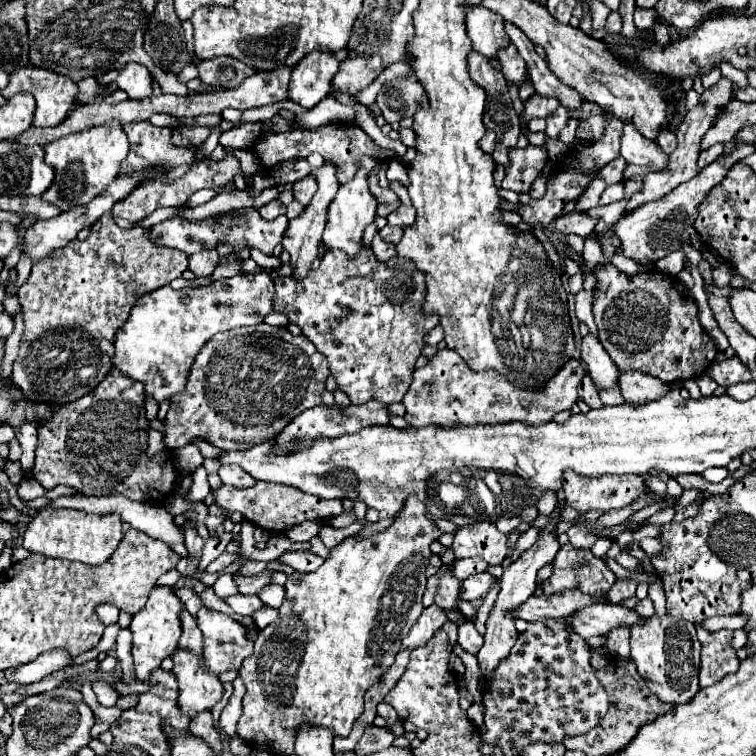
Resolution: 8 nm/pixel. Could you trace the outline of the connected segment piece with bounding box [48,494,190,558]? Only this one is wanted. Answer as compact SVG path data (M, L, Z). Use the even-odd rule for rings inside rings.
M74 494L74 496L62 496L62 498L56 498L50 502L48 506L50 510L60 510L60 508L72 508L72 510L82 510L82 512L90 512L90 514L120 514L122 520L126 524L130 524L132 528L152 536L152 538L158 538L162 542L166 542L170 546L170 550L174 550L180 558L188 558L188 550L186 550L186 544L184 544L184 534L182 530L174 524L174 514L170 514L164 506L152 506L152 504L146 504L146 502L138 502L138 500L130 500L126 498L124 494L108 494L108 496L84 496L84 494Z

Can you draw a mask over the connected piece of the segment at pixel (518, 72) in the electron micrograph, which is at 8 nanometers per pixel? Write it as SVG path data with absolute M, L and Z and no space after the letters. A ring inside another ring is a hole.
M510 44L504 50L500 50L498 52L498 60L500 60L502 74L508 80L508 84L520 88L526 82L526 64L522 62L522 56L514 48L514 44Z

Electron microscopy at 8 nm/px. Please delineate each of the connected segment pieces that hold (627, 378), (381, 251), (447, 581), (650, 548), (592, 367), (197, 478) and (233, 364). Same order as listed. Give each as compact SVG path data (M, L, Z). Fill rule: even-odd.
M630 370L630 372L622 372L620 390L628 404L646 404L664 396L668 392L668 386L654 376Z
M376 234L374 240L372 240L372 250L374 250L374 254L376 254L376 258L378 258L380 262L386 262L386 260L390 260L392 256L396 256L396 246L384 242L378 234Z
M446 564L446 572L442 574L438 590L436 590L436 596L434 596L434 604L438 604L444 610L456 610L456 602L460 600L458 598L460 580L450 574L450 566L452 564Z
M644 538L644 540L640 540L640 546L648 556L654 556L662 550L662 544L660 544L658 538Z
M588 334L580 342L580 358L588 368L596 388L614 388L618 382L618 368L598 342L596 334Z
M198 466L196 470L194 470L194 474L192 474L192 486L190 486L190 490L184 494L184 500L188 500L188 502L202 502L202 500L206 500L206 496L210 494L210 484L208 484L208 480L206 480L206 470L204 470L204 466Z
M258 324L228 330L226 334L216 334L210 338L210 342L206 342L206 346L202 346L198 358L194 358L186 390L170 398L170 410L164 418L162 440L170 450L182 448L194 438L204 438L220 450L242 450L242 446L256 446L258 442L272 440L294 416L322 404L320 396L326 390L324 380L328 376L328 362L314 348L314 344L306 340L306 336L292 336L286 328Z

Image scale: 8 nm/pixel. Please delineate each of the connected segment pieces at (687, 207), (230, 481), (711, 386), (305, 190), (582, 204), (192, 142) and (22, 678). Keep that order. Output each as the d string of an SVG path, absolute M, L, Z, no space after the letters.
M738 144L738 146L734 146L734 150L728 156L722 154L712 164L702 168L690 182L684 182L676 190L666 194L664 198L648 202L648 204L636 208L634 212L622 216L618 220L618 224L614 226L614 234L618 234L618 238L622 240L622 254L626 258L632 258L638 264L650 264L650 262L656 262L656 260L680 250L682 244L690 242L690 238L694 234L694 220L698 218L700 202L704 202L708 192L724 180L726 172L734 164L742 162L746 156L750 156L750 152L754 152L754 144Z
M222 464L220 470L218 470L218 476L220 476L220 480L222 480L224 484L234 486L234 488L250 488L250 486L256 482L256 480L254 480L250 474L246 474L240 466L226 466L226 464Z
M704 373L696 379L696 382L700 388L701 394L705 397L712 396L718 384L712 380L712 378Z
M306 176L306 178L298 180L298 182L294 182L292 192L294 192L294 198L302 206L308 206L310 200L312 200L312 196L314 196L314 192L316 192L316 180L314 180L314 176Z
M594 180L594 182L588 186L588 190L586 190L586 192L584 192L584 194L578 198L578 202L576 202L576 210L586 212L586 210L590 210L590 208L598 206L600 196L606 187L607 185L603 180Z
M178 128L172 132L172 144L174 146L184 146L184 148L192 148L192 146L200 146L208 136L210 136L210 128Z
M50 650L48 654L42 654L40 658L28 662L24 666L6 670L6 680L18 682L18 684L32 684L60 668L66 668L70 662L72 662L72 656L66 654L66 650Z

